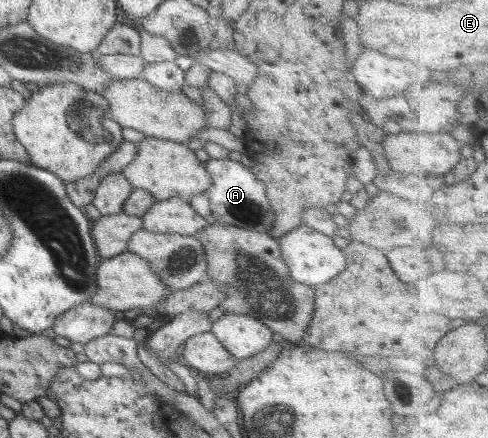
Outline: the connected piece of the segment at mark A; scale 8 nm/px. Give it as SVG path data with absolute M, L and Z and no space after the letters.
M234 156L225 160L210 159L205 165L213 183L206 192L189 200L192 208L205 218L208 224L231 224L246 230L268 233L273 228L275 218L265 184Z

